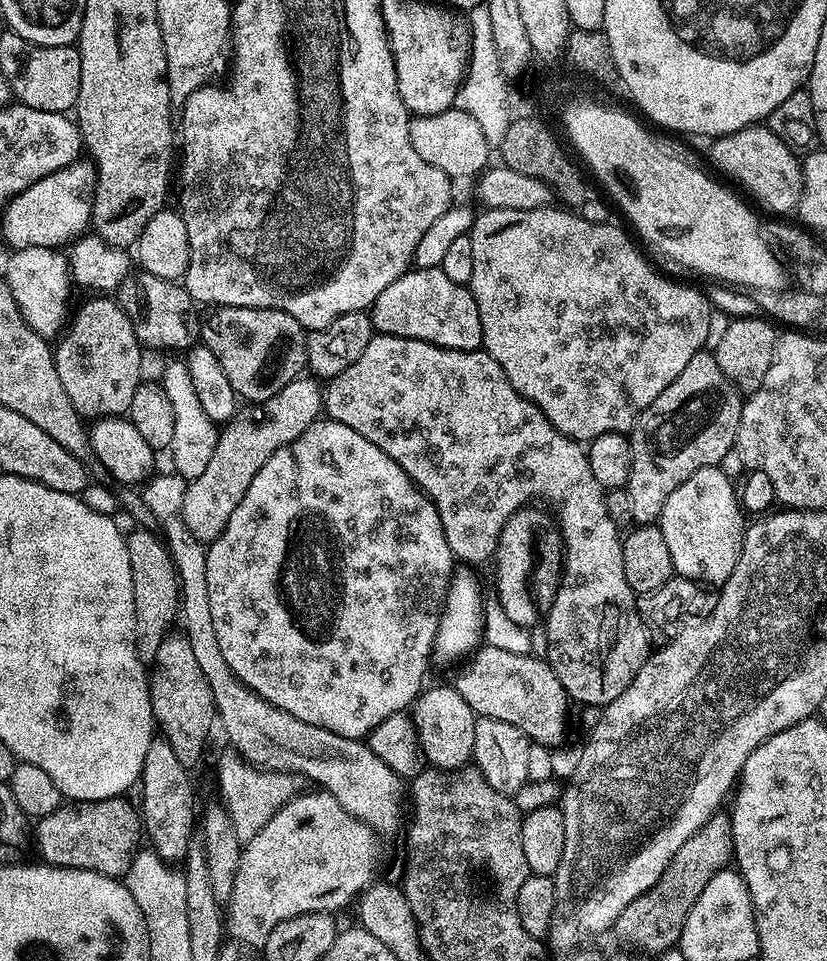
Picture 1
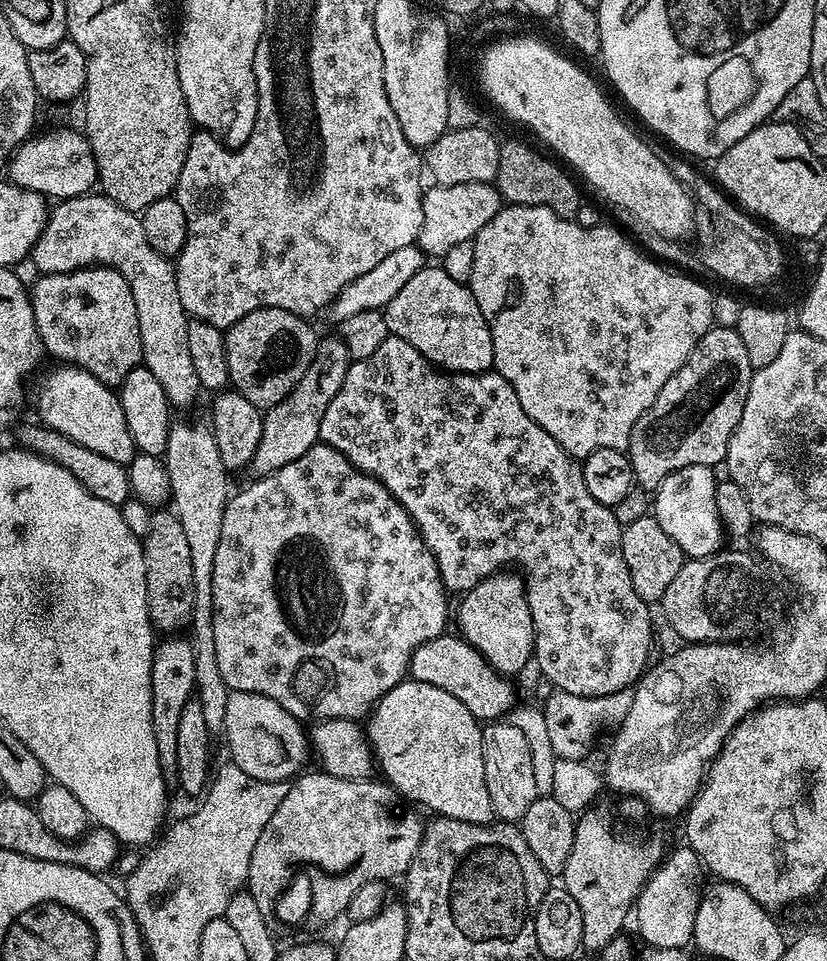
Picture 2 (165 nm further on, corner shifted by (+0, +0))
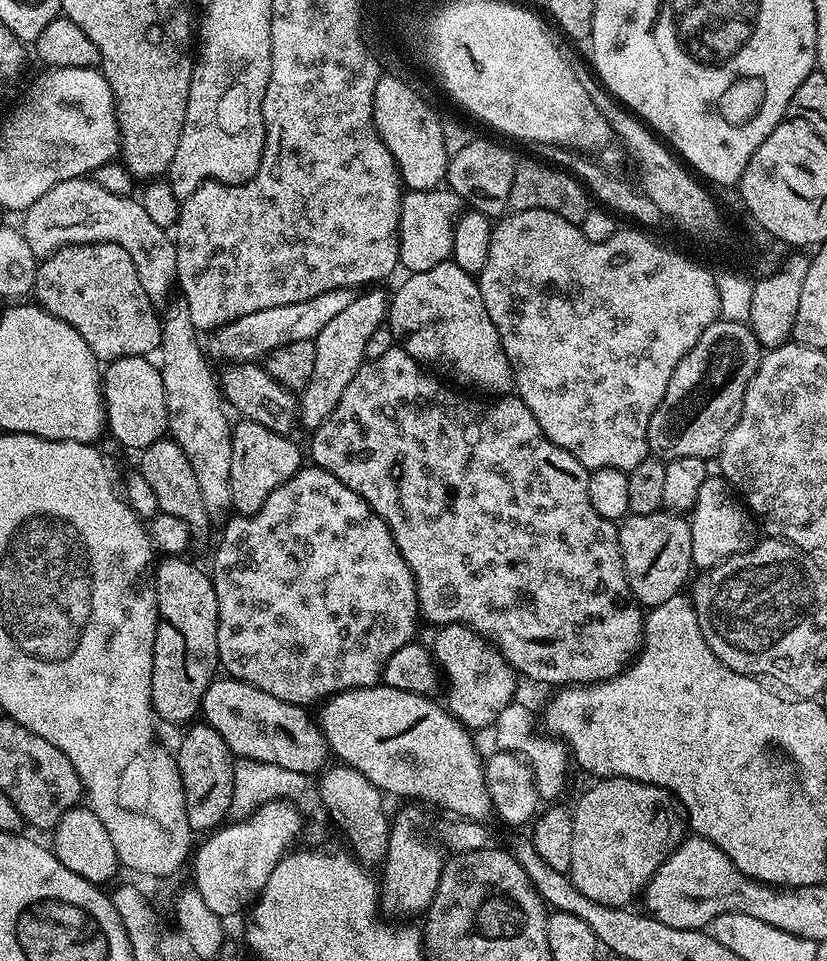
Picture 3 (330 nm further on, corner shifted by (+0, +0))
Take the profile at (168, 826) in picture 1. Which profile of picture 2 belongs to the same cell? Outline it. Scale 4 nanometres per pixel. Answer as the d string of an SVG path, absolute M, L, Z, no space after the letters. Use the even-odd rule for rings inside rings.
M164 638L155 645L152 654L152 725L154 742L158 742L158 758L165 774L176 771L178 758L178 718L186 702L193 699L195 682L195 654L187 639Z

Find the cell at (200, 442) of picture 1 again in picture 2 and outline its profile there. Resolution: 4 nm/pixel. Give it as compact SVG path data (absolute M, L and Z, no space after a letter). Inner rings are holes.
M85 194L82 196L69 196L61 199L60 204L51 209L48 214L48 221L44 223L44 229L42 234L38 238L38 242L33 246L30 259L36 267L37 273L43 274L46 272L72 272L76 268L86 268L89 266L103 266L106 268L113 268L114 271L120 272L122 278L126 280L130 286L130 290L134 294L134 306L138 306L138 330L142 334L142 354L144 355L142 364L143 367L150 370L150 374L154 374L154 378L158 378L158 382L162 382L162 390L166 390L166 398L169 405L173 409L179 410L179 408L188 408L196 400L196 395L202 392L200 387L200 379L198 374L194 370L194 362L190 358L190 346L186 342L186 334L188 333L188 321L190 319L187 312L184 311L182 306L182 298L178 298L178 282L176 281L176 269L173 261L169 257L158 254L158 250L154 250L150 246L150 242L146 242L146 230L142 230L142 222L140 216L135 212L127 212L122 206L118 206L112 200L109 200L107 196L103 194Z

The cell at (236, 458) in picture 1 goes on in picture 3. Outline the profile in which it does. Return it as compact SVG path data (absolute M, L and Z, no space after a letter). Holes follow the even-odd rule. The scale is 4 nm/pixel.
M376 286L353 295L350 306L341 310L317 334L311 356L314 358L314 374L310 374L310 382L298 396L298 420L304 423L308 430L314 430L338 406L338 398L342 398L342 390L350 386L350 378L358 374L364 364L366 342L370 342L370 334L385 323L388 314L389 297L384 296L383 287Z

